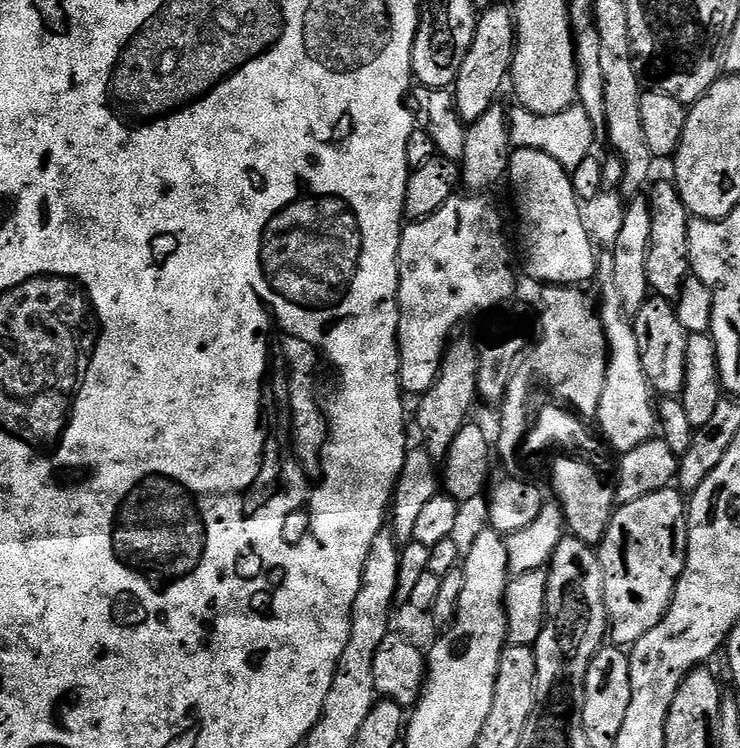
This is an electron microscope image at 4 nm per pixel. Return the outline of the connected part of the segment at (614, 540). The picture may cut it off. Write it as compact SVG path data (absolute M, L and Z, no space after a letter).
M675 487L646 494L646 498L621 504L613 511L604 541L598 545L608 631L613 645L636 644L638 638L662 622L672 605L687 553L688 506Z

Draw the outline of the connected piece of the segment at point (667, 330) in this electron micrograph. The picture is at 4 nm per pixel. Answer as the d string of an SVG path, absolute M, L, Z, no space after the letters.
M653 295L644 303L642 310L634 314L634 323L638 334L638 350L642 354L642 370L646 370L653 393L664 398L679 397L684 391L689 333L685 332L682 322L678 322L675 307L661 296Z

